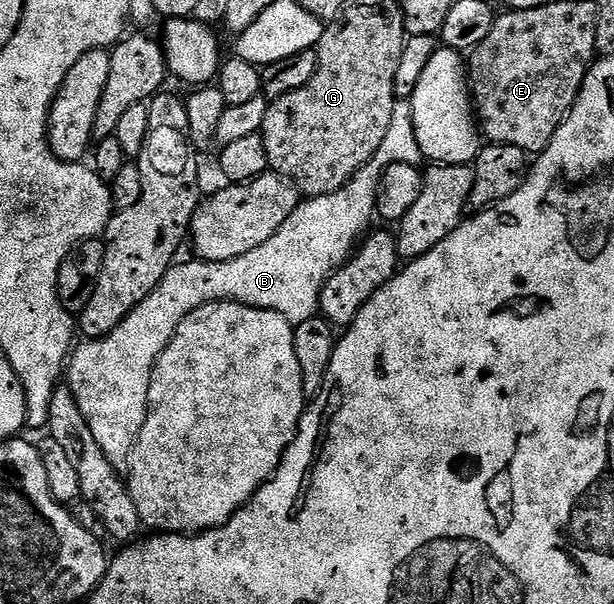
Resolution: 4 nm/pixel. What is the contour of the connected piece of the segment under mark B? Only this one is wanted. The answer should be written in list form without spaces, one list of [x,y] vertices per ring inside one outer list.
[[[398,99],[393,102],[391,123],[387,126],[387,135],[383,135],[383,143],[379,143],[379,151],[371,155],[368,163],[345,186],[329,195],[302,200],[295,207],[295,211],[287,215],[287,223],[283,223],[283,227],[279,227],[279,231],[275,231],[275,235],[271,235],[267,243],[247,251],[247,255],[239,255],[239,259],[192,259],[193,261],[185,261],[182,265],[181,262],[173,264],[167,275],[163,275],[159,287],[155,287],[155,291],[151,291],[151,295],[147,295],[147,299],[143,299],[143,303],[139,303],[139,307],[135,307],[135,311],[131,311],[131,315],[127,315],[127,319],[123,319],[123,323],[115,327],[115,331],[105,337],[82,340],[72,350],[67,362],[67,387],[75,395],[79,411],[83,411],[83,419],[87,419],[87,427],[91,427],[91,432],[95,435],[95,443],[103,447],[103,455],[107,455],[109,462],[118,471],[128,466],[129,459],[133,456],[133,445],[137,442],[149,410],[149,388],[155,363],[159,355],[163,355],[167,343],[171,343],[176,335],[179,323],[183,323],[183,319],[187,319],[191,311],[216,301],[234,301],[263,311],[275,311],[294,327],[318,316],[325,281],[353,254],[362,238],[370,232],[369,224],[375,221],[377,192],[383,171],[387,171],[387,167],[395,163],[420,166],[422,161],[419,139],[415,139],[412,100]]]

